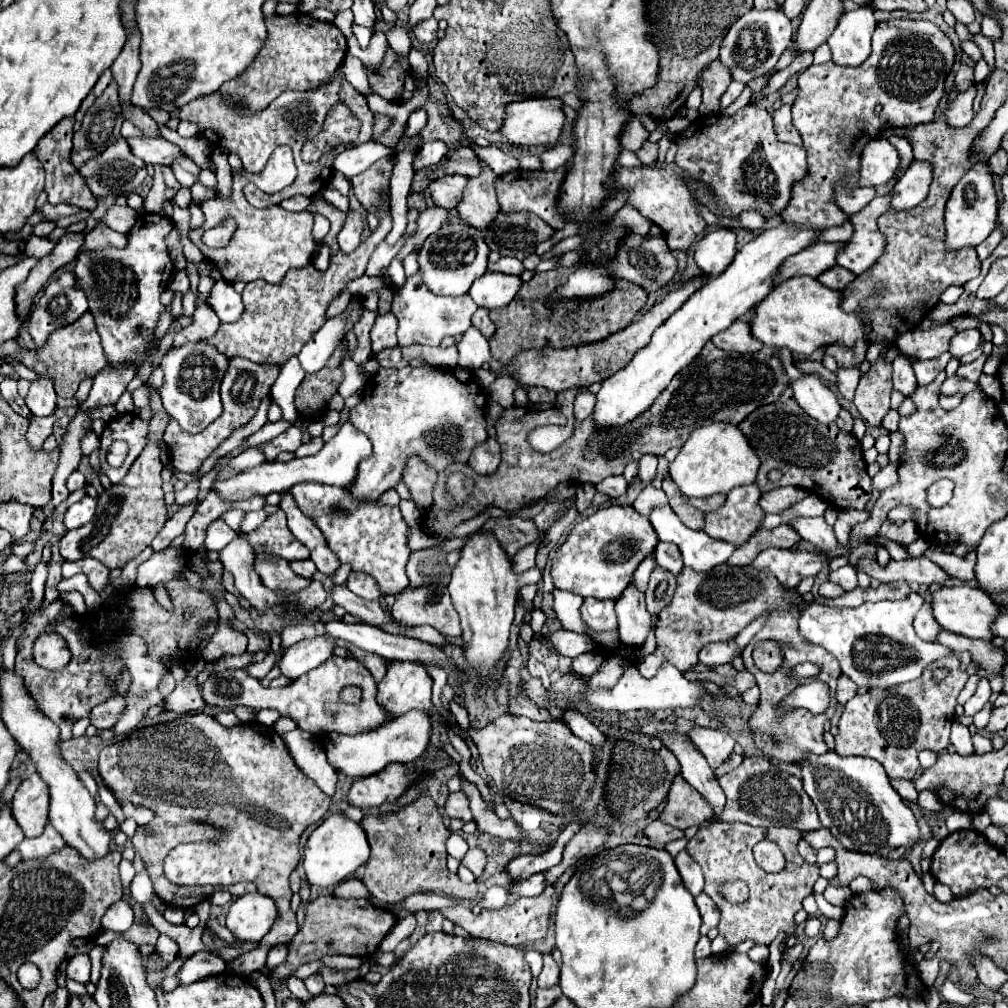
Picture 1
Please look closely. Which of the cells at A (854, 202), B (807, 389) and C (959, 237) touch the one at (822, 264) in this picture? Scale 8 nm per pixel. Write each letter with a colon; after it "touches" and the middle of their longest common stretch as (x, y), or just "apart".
A: apart
B: apart
C: apart

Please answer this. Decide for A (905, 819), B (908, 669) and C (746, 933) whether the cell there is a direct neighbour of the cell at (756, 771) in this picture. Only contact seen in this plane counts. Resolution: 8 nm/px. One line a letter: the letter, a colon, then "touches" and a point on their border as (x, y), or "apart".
A: touches (811, 801)
B: apart
C: touches (759, 826)

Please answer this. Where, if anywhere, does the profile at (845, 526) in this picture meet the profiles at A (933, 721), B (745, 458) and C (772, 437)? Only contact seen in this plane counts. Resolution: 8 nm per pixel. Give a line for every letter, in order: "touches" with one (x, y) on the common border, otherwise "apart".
A: apart
B: apart
C: touches (852, 508)

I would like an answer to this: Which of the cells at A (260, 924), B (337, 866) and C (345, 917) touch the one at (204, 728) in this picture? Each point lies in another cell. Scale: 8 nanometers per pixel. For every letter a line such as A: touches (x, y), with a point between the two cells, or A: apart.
A: touches (277, 913)
B: touches (324, 817)
C: touches (293, 937)

